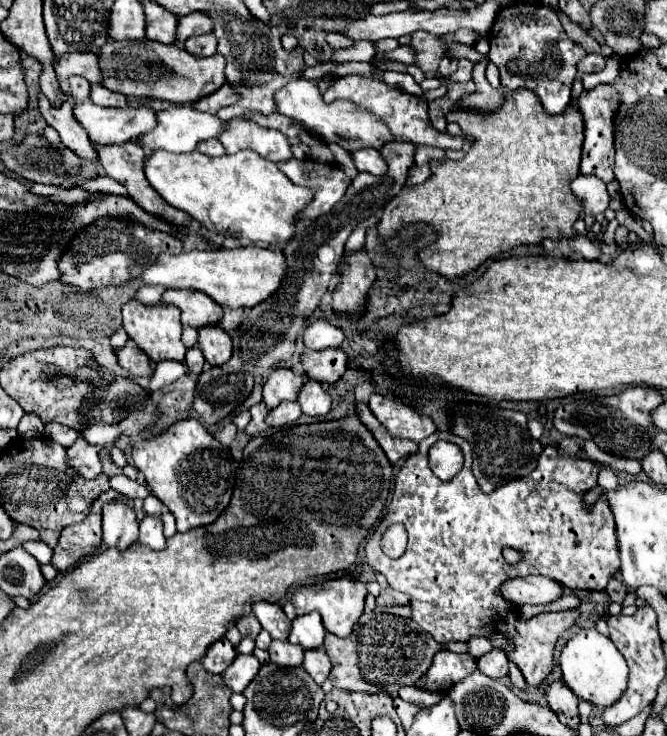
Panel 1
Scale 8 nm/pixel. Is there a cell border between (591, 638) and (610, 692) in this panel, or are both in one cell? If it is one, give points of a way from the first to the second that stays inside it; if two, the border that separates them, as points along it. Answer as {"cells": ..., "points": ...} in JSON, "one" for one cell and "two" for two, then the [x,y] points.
{"cells":"one","points":[[597,660]]}

